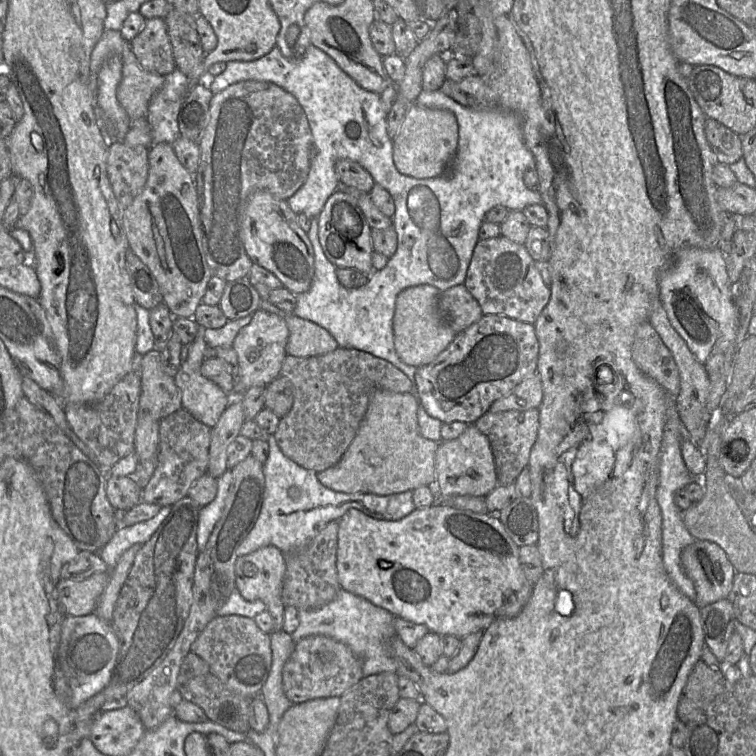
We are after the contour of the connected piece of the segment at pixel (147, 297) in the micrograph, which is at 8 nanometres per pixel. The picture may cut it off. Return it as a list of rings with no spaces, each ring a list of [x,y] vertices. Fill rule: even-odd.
[[[128,248],[125,256],[135,303],[151,310],[163,302],[159,285],[149,268]]]

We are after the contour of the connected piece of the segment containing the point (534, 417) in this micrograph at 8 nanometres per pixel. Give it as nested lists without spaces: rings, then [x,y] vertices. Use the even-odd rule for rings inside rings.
[[[537,408],[504,412],[485,412],[474,425],[484,433],[493,452],[498,485],[514,483],[529,462],[531,449],[537,439],[539,411]]]

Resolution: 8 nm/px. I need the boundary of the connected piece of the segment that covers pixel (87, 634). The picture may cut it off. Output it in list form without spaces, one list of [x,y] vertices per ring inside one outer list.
[[[95,613],[85,616],[66,616],[64,618],[57,660],[72,691],[72,709],[77,708],[108,685],[115,666],[118,649],[118,637],[111,622],[103,621]]]

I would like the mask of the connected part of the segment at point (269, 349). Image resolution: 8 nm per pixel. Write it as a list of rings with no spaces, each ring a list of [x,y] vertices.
[[[261,309],[252,314],[251,321],[240,329],[231,347],[236,352],[239,364],[239,375],[234,395],[242,394],[253,386],[265,387],[280,376],[288,337],[289,331],[283,315]]]

